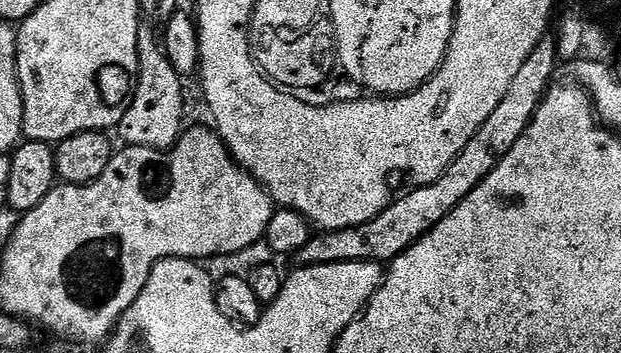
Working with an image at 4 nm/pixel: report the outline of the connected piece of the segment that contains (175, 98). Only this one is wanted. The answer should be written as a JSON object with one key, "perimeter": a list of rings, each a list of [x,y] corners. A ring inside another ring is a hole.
{"perimeter":[[[140,46],[138,89],[129,111],[125,113],[125,119],[117,127],[124,144],[145,146],[163,152],[174,148],[185,127],[183,83],[184,78],[176,71],[164,48]]]}

